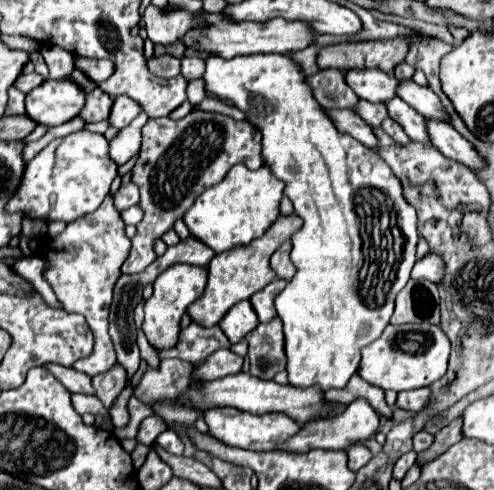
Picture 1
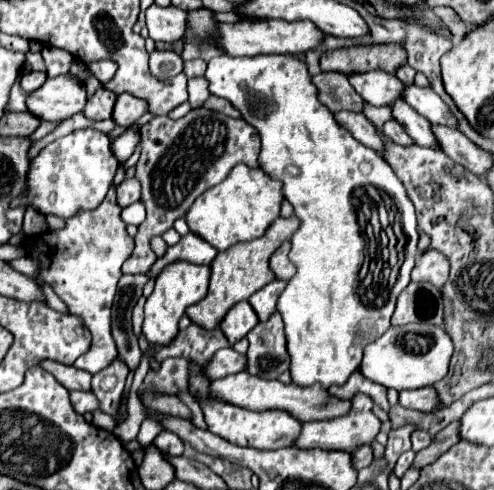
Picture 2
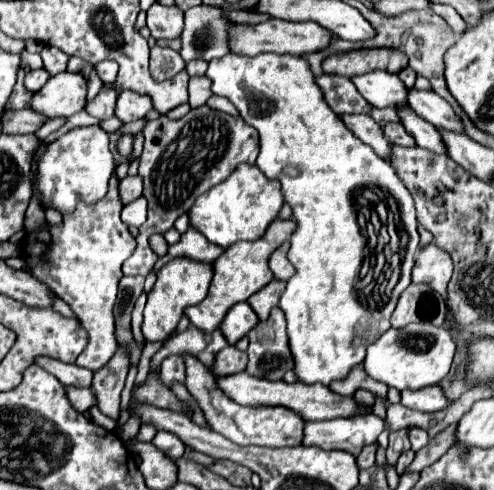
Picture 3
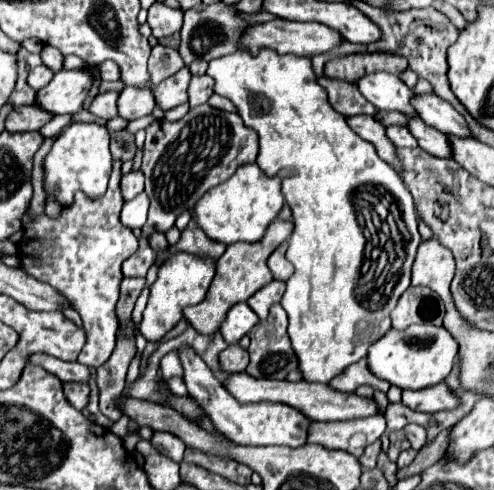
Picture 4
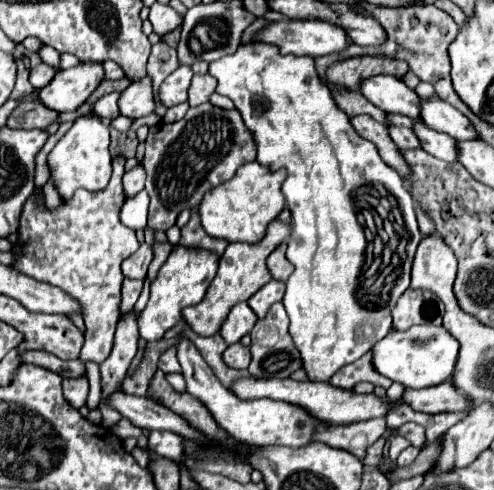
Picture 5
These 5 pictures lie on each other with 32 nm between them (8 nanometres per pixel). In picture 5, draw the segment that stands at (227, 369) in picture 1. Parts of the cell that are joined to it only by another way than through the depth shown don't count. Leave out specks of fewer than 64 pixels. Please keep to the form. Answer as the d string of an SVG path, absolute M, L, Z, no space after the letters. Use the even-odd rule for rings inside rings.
M238 342L238 344L232 344L232 346L226 348L224 360L232 368L248 368L248 364L252 360L252 354L250 354L248 346L244 346L244 344Z

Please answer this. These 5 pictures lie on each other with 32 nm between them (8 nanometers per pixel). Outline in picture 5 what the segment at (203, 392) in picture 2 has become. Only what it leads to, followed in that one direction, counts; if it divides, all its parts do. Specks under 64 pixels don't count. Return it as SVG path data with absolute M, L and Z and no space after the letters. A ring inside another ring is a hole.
M180 334L178 340L180 340L180 344L176 344L176 352L178 352L178 362L182 366L182 374L186 378L186 392L192 394L194 398L198 398L202 404L206 404L206 408L216 418L218 426L224 428L238 442L246 442L252 446L302 448L312 442L312 432L320 424L326 424L322 420L316 420L316 416L312 416L308 410L304 410L296 404L276 402L276 400L268 400L268 398L260 398L260 400L236 398L236 394L232 394L218 382L218 378L208 368L208 364L204 364L204 358L200 356L200 352L196 352L196 348L192 348L190 340L184 340L184 334Z

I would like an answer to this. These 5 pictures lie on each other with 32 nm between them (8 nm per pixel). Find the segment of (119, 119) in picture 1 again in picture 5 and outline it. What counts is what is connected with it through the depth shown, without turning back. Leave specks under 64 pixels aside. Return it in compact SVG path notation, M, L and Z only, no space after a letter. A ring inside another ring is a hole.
M144 76L138 82L132 82L118 100L120 114L130 118L142 118L154 112L154 100L152 100L152 78Z

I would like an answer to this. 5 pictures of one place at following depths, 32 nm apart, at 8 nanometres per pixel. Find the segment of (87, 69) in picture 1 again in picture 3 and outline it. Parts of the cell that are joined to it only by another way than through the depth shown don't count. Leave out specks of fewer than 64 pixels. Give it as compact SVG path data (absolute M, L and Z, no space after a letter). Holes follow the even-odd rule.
M104 60L104 62L96 64L96 72L102 78L102 82L114 82L118 76L118 66L112 60Z

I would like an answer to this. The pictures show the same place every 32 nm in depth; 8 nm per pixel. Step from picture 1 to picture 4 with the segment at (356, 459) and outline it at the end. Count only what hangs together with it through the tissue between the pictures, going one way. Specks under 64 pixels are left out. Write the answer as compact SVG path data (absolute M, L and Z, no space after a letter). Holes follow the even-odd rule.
M376 440L374 444L370 444L370 446L364 450L364 454L362 454L362 458L360 458L360 464L362 464L364 468L374 468L380 452L382 452L382 442Z

